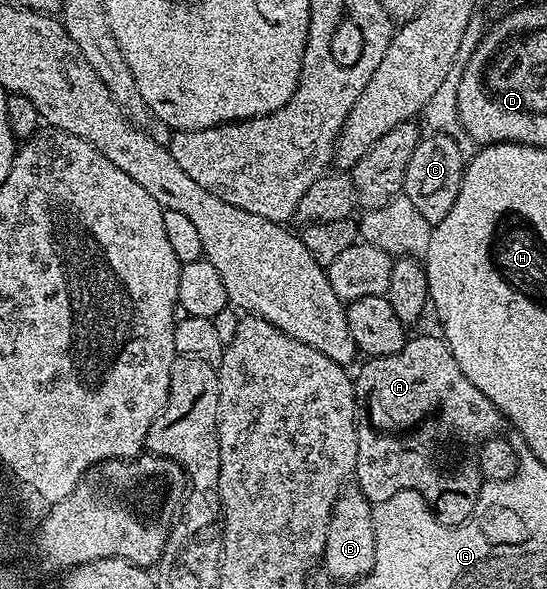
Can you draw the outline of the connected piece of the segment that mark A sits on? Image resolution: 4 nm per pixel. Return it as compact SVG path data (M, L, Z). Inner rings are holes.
M420 334L417 338L409 337L405 341L402 352L394 352L394 356L368 358L365 363L365 366L360 370L360 378L358 374L354 382L356 388L356 439L358 440L358 456L356 457L354 475L355 485L373 504L390 500L390 496L394 496L403 490L413 490L427 500L428 505L432 507L443 526L459 526L467 522L472 517L482 485L480 447L484 445L487 438L501 433L502 415L500 409L485 394L478 392L478 388L474 388L474 384L470 384L470 380L466 380L466 372L462 372L462 368L458 368L458 360L454 360L454 352L450 352L448 343L444 341L443 337L436 335L435 338L432 334Z

